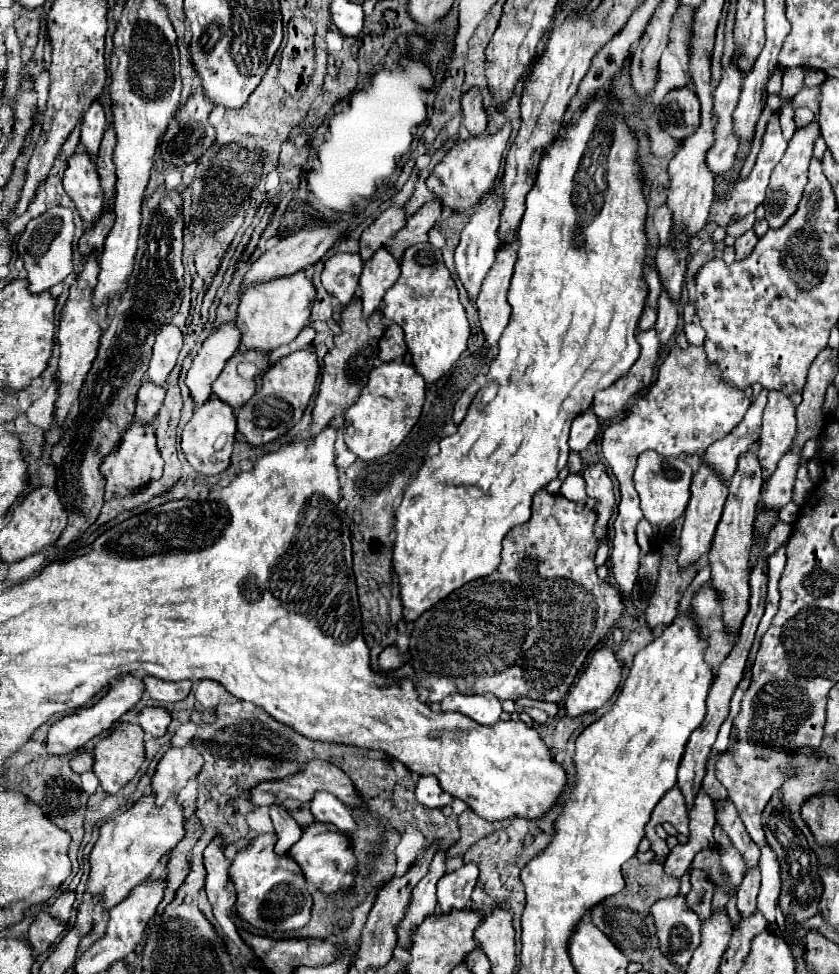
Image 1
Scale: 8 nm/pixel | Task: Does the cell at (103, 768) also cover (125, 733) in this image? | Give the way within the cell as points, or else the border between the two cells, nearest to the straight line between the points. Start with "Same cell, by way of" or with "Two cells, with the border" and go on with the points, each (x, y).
Same cell, by way of (114, 752)

